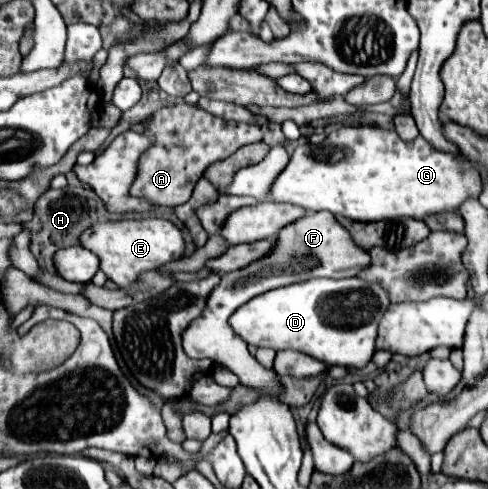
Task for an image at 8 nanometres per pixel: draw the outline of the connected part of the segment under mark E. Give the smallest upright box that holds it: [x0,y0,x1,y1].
[81,218,185,288]

